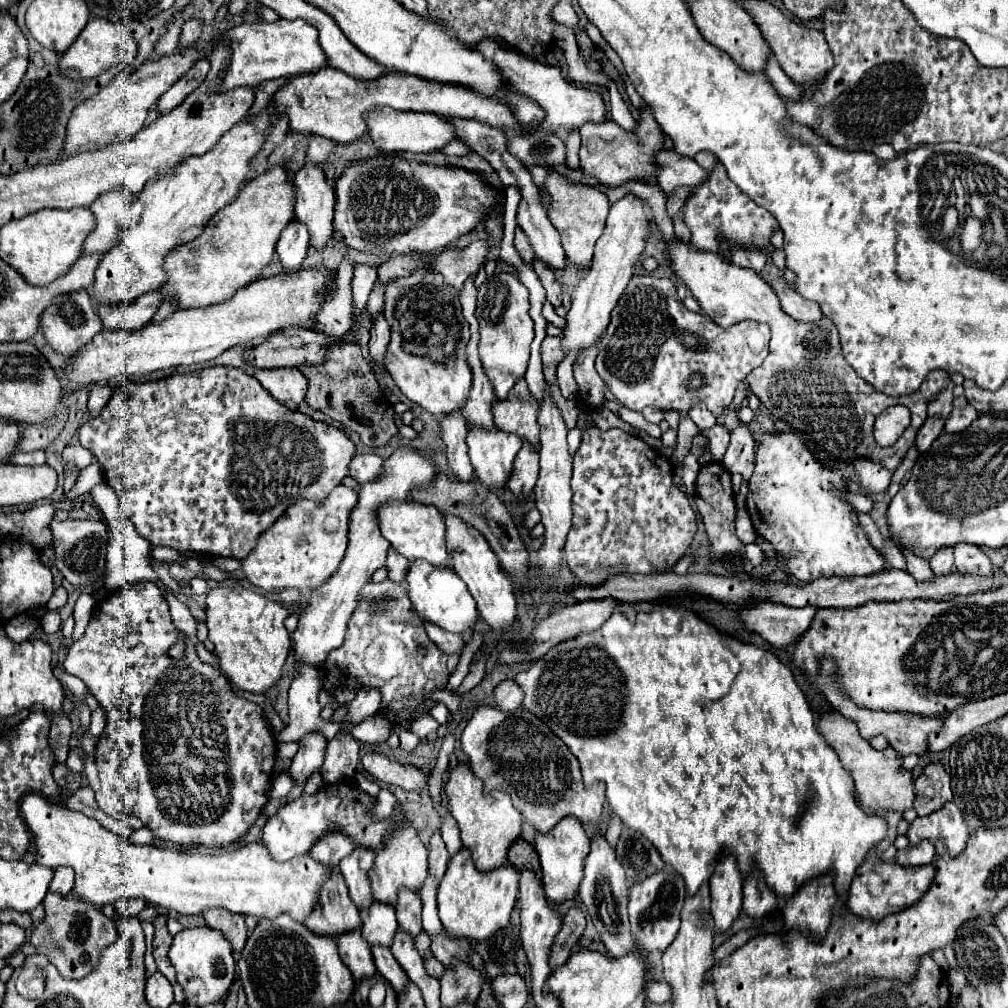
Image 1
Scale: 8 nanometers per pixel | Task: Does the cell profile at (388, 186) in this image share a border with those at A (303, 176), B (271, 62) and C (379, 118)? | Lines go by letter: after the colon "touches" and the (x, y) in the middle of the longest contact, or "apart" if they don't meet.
A: touches (333, 212)
B: apart
C: touches (389, 153)

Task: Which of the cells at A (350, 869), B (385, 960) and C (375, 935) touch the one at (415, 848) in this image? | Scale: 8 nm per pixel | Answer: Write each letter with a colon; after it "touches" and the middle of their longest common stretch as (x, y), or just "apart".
A: touches (368, 876)
B: apart
C: touches (382, 901)

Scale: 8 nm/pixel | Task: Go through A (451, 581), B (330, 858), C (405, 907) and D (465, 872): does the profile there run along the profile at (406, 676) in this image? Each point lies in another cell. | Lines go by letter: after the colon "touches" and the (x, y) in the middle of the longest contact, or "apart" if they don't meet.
A: touches (417, 613)
B: apart
C: apart
D: apart

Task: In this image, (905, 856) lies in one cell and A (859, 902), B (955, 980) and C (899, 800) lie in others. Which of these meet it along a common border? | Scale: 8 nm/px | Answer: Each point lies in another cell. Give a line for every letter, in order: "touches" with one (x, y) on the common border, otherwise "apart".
A: touches (911, 865)
B: apart
C: apart

